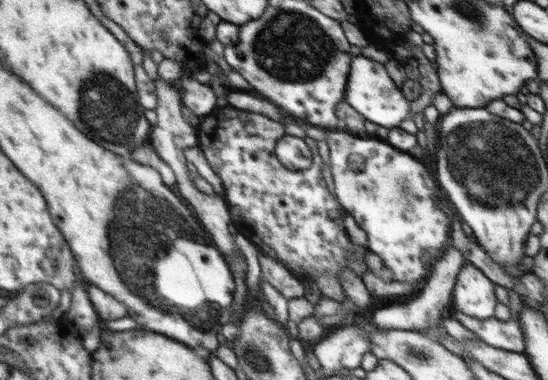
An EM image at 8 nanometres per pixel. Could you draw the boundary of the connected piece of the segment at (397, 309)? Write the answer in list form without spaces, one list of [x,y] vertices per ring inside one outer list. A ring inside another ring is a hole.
[[[446,245],[444,252],[440,258],[437,258],[432,263],[428,276],[426,277],[425,286],[422,286],[422,291],[414,299],[406,303],[389,303],[376,312],[371,319],[372,326],[378,330],[408,330],[408,331],[429,331],[434,324],[438,323],[444,316],[443,308],[453,302],[453,290],[457,281],[457,274],[460,269],[466,265],[466,256],[464,252],[456,250],[456,247]]]

